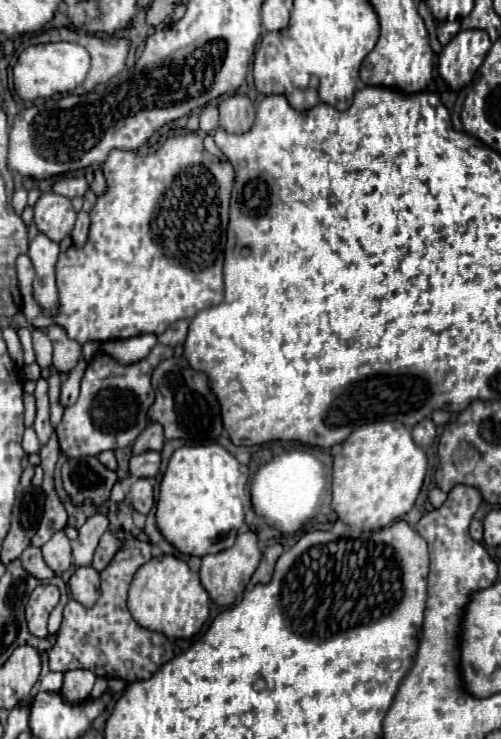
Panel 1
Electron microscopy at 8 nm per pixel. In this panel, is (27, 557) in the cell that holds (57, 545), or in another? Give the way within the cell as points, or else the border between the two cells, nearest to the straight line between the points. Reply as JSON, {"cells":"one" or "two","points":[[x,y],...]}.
{"cells":"two","points":[[41,547],[44,560],[46,561],[46,564],[48,564],[48,566],[52,568],[55,575]]}

